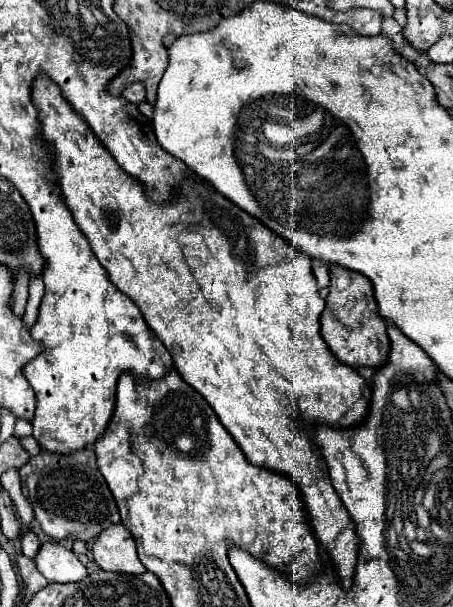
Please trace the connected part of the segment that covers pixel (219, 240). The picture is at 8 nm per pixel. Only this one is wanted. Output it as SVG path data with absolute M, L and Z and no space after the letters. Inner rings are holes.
M38 77L36 83L34 83L34 89L32 89L32 99L34 99L34 103L36 103L38 111L40 111L42 131L44 131L42 139L48 143L48 147L56 155L56 175L58 175L62 193L66 197L66 205L70 207L76 225L80 227L80 231L90 241L94 255L98 257L102 267L108 271L110 281L136 303L136 307L144 315L148 327L156 333L156 337L170 351L170 355L172 355L172 359L176 363L176 369L182 375L182 379L188 385L192 385L210 403L210 407L216 411L220 423L226 427L226 431L234 437L234 441L238 443L238 447L246 455L248 463L254 465L254 467L262 467L262 469L286 475L288 479L292 479L292 483L300 491L300 497L302 497L302 503L304 503L304 511L306 511L306 517L308 517L308 525L310 525L316 541L320 543L320 547L326 551L326 555L328 555L328 559L330 559L330 563L334 567L334 573L338 575L340 585L348 591L352 587L352 581L354 581L354 567L356 567L356 559L358 559L358 553L360 553L360 537L356 535L356 525L348 517L346 507L340 503L340 497L334 491L334 487L332 487L332 483L330 483L330 479L326 475L328 469L326 469L324 457L320 453L320 447L314 441L314 433L316 433L314 427L328 425L328 427L336 427L336 429L350 429L350 427L362 425L366 421L368 413L370 413L372 389L352 367L340 363L330 353L328 345L324 343L324 339L320 335L320 313L324 311L324 299L318 295L318 285L316 285L316 279L312 275L312 267L310 267L312 261L310 261L310 257L304 257L304 253L300 253L298 249L292 249L292 245L288 245L288 241L284 241L284 237L280 239L276 233L272 233L260 221L256 221L252 215L248 215L242 209L238 209L232 201L228 201L226 197L222 197L216 191L206 189L206 185L184 181L182 195L176 197L174 203L170 203L170 205L152 205L152 203L148 203L148 199L144 197L144 187L138 185L138 181L132 181L132 177L124 175L122 169L118 169L116 161L112 161L112 155L100 145L100 141L96 141L92 131L88 129L88 125L82 121L82 117L78 113L72 111L72 107L64 101L60 89L52 81L48 81L46 77ZM296 411L300 413L300 417L294 415Z

